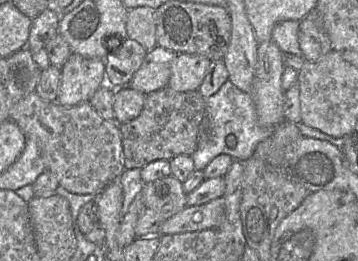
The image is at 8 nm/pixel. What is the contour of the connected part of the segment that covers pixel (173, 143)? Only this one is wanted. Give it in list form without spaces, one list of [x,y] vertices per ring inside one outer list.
[[[169,87],[146,94],[140,115],[119,124],[124,168],[142,168],[155,160],[170,160],[178,155],[192,156],[198,146],[205,100],[198,90],[178,92]]]

